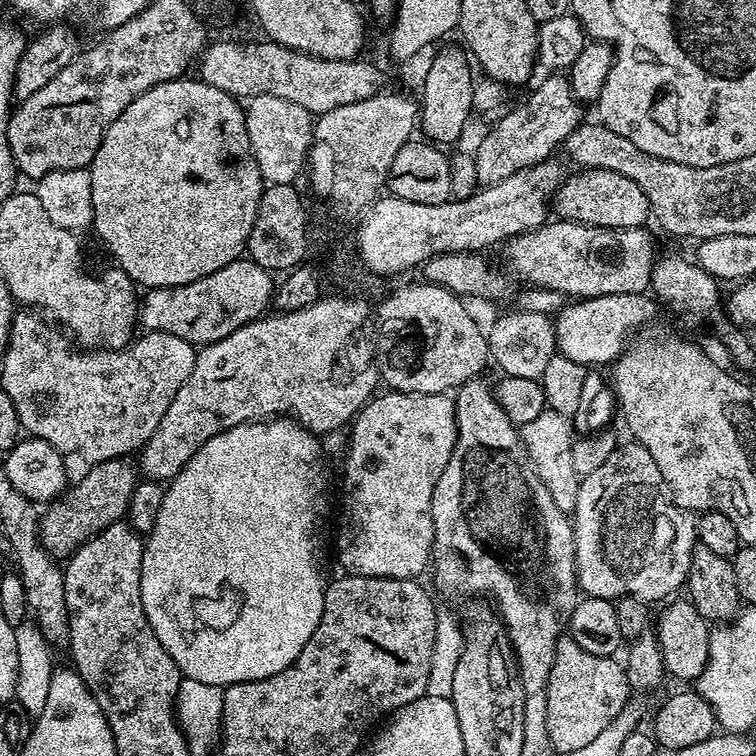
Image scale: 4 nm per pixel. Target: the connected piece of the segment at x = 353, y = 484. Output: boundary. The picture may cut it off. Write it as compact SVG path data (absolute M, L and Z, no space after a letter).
M381 391L369 400L365 408L356 415L350 425L352 437L348 440L348 457L344 460L344 509L340 512L340 529L336 532L336 556L344 567L345 573L353 576L373 576L374 578L402 578L414 580L423 577L424 567L429 567L434 546L434 518L432 517L432 499L434 486L450 462L456 445L456 402L448 394L406 394L405 392Z

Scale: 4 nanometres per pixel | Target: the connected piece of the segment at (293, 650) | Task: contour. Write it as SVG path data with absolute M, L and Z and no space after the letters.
M273 418L271 420L252 420L249 424L239 424L224 432L214 434L182 466L174 479L167 481L162 506L158 509L158 518L152 531L144 540L142 558L142 610L150 622L150 630L162 642L162 650L174 658L181 677L194 682L206 682L206 686L218 686L225 689L229 684L254 682L270 678L302 654L302 646L310 642L310 634L318 626L324 609L324 523L328 520L328 476L324 473L324 456L320 453L321 437L309 432L291 418Z

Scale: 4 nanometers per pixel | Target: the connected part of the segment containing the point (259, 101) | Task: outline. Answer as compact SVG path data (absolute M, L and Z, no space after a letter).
M254 96L247 101L244 108L244 121L250 150L265 185L295 185L300 171L303 173L309 163L309 152L313 143L313 113L302 110L298 102L286 102L286 98Z

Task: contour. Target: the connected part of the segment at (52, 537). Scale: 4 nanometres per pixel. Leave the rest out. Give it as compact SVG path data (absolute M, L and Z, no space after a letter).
M131 459L107 460L91 465L82 482L71 485L59 498L43 509L40 521L40 545L57 558L73 556L90 538L111 524L121 523L128 515L130 498L138 483L138 468Z

